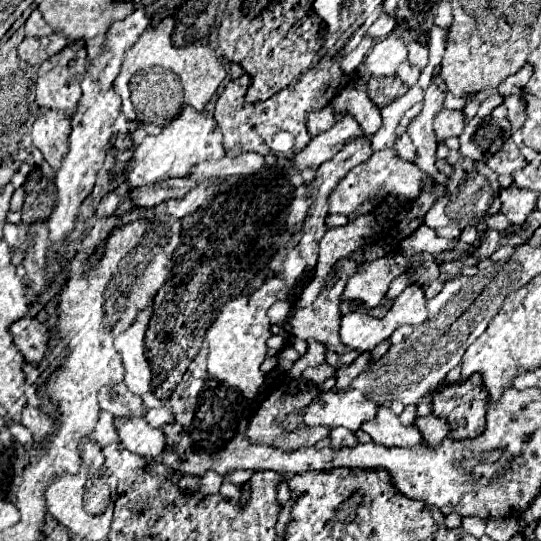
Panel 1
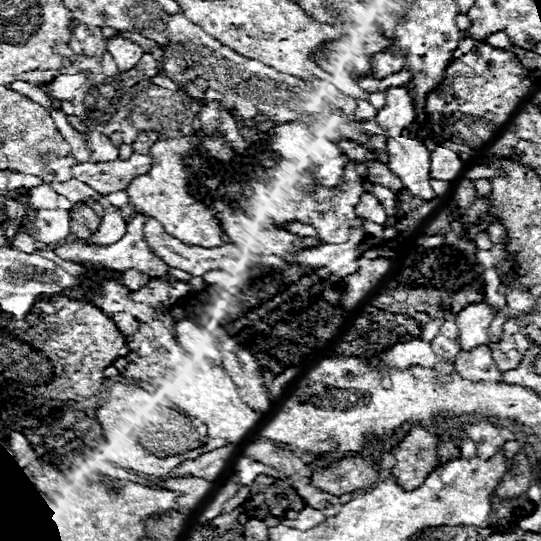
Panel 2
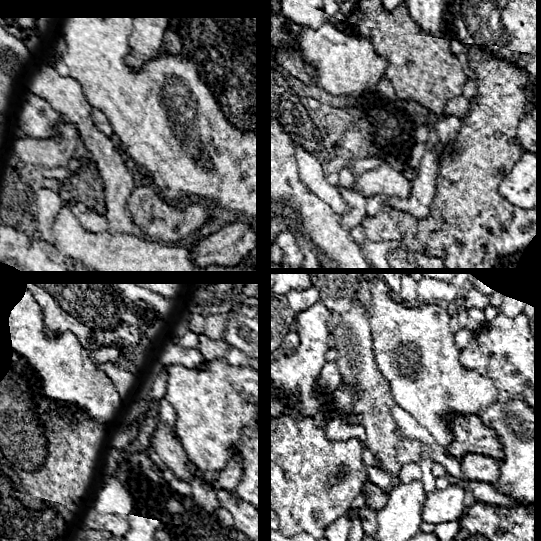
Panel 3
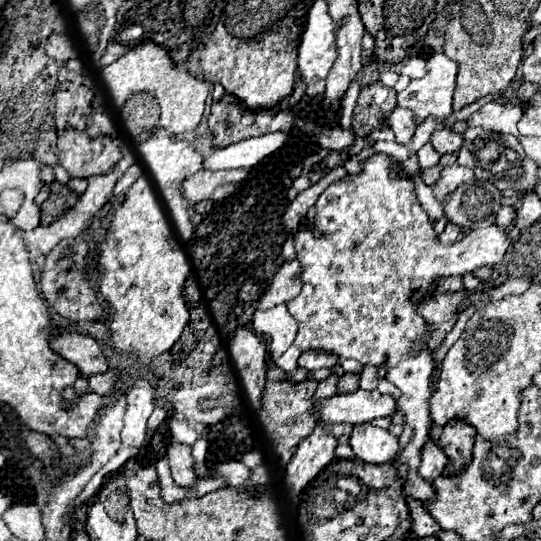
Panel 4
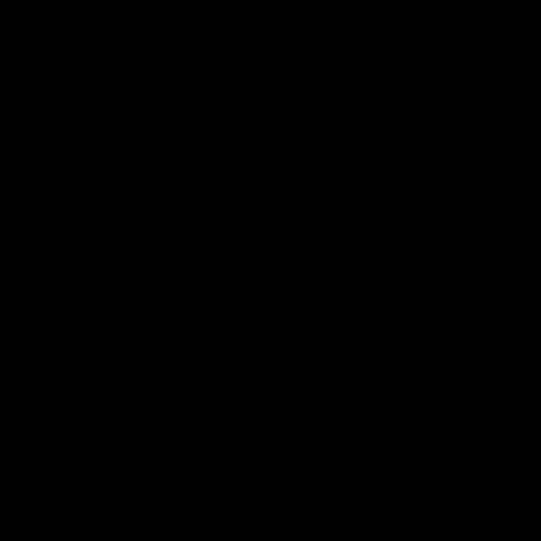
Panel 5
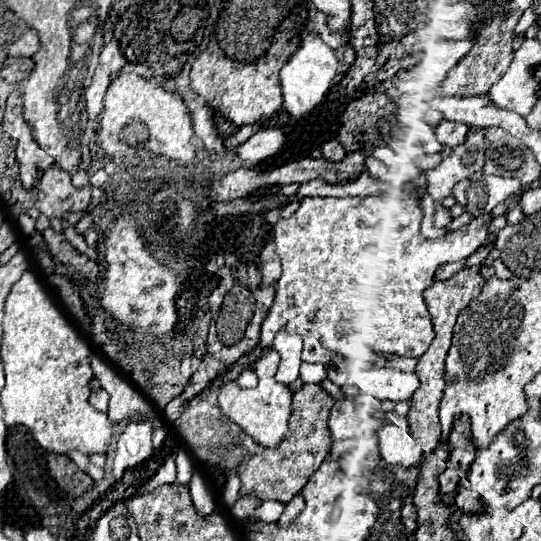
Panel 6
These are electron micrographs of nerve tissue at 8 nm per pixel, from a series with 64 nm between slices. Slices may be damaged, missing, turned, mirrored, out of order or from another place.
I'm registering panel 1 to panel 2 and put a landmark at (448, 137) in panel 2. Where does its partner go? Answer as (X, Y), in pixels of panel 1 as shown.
(354, 475)

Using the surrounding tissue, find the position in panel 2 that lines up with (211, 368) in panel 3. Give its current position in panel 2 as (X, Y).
(158, 161)

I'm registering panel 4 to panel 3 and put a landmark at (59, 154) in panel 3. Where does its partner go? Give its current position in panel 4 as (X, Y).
(75, 162)

